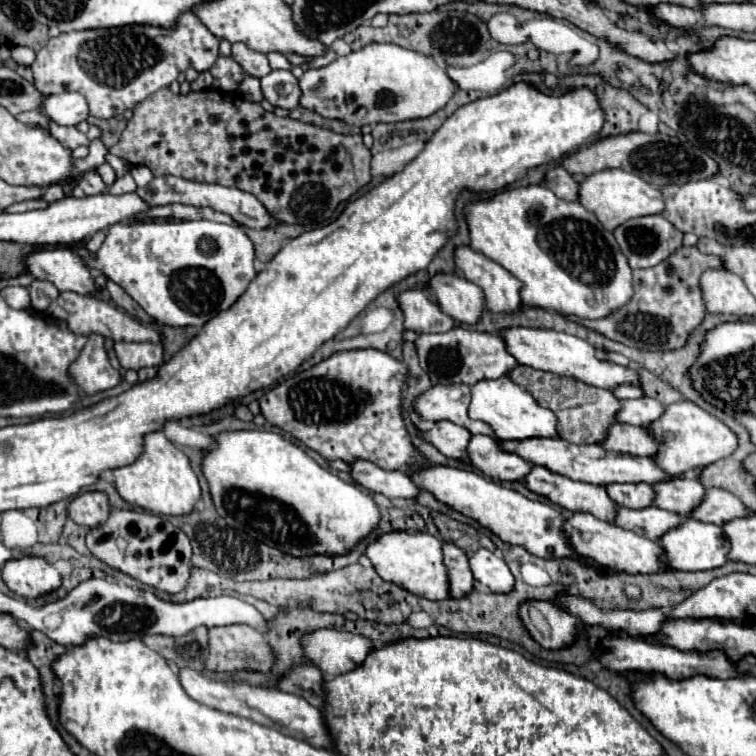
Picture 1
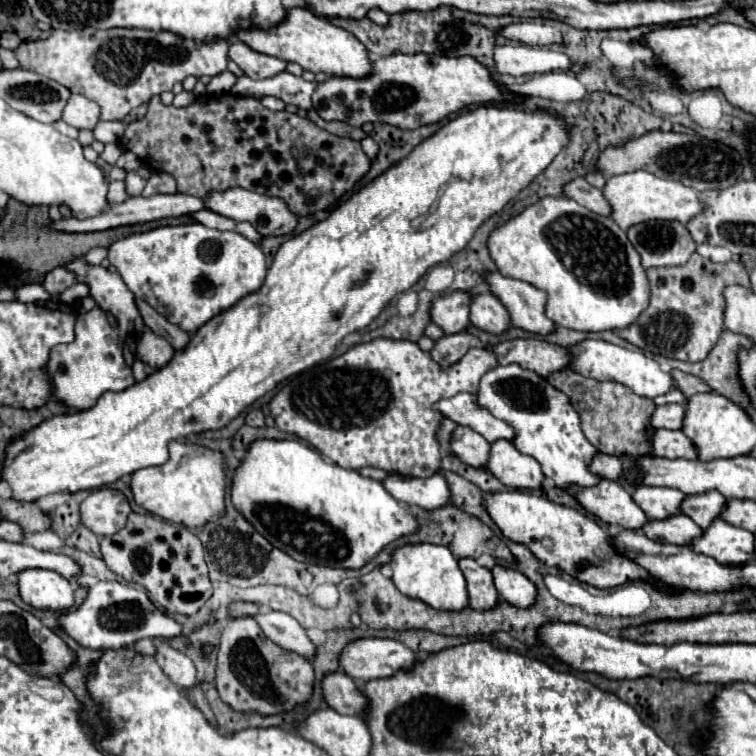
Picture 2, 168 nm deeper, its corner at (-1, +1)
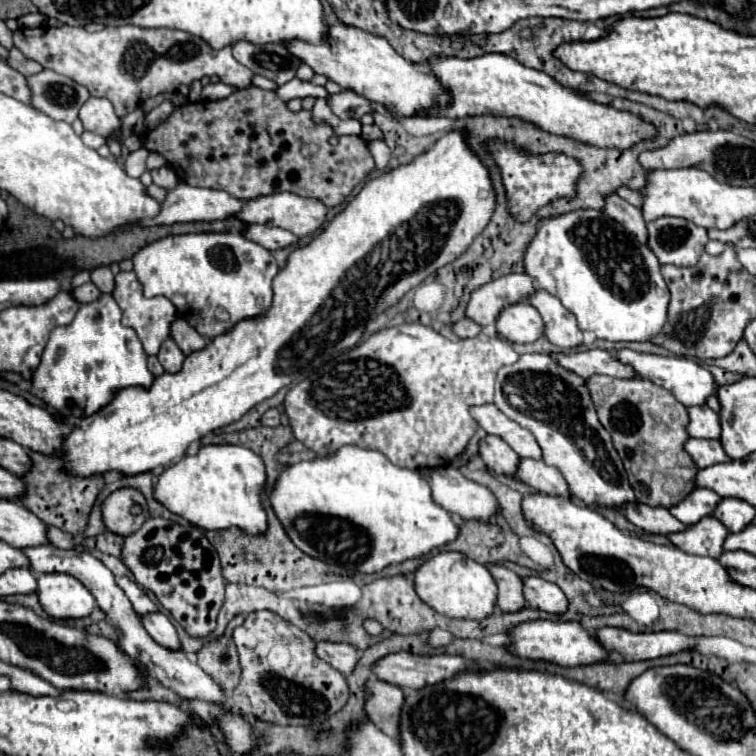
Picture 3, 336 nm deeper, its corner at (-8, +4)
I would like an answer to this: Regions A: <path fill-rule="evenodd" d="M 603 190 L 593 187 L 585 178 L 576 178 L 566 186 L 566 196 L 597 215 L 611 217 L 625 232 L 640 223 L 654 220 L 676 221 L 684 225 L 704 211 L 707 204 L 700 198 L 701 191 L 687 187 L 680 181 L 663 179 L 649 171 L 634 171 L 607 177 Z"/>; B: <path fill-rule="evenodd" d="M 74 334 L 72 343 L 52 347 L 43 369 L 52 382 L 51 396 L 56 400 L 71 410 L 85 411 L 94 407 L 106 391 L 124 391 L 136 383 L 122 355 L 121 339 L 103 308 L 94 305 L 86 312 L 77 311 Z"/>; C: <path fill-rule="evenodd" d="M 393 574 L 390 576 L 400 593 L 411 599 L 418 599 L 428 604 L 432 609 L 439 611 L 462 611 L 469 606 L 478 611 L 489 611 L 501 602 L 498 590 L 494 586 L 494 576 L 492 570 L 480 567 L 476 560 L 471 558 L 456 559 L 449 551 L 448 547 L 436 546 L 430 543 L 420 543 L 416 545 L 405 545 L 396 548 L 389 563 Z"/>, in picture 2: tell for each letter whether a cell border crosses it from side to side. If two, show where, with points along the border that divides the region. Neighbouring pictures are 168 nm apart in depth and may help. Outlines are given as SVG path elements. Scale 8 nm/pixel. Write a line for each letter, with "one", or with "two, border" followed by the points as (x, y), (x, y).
A: two, border (603, 190), (602, 192), (611, 207), (611, 216)
B: one
C: two, border (458, 560), (459, 568), (465, 578), (469, 605)

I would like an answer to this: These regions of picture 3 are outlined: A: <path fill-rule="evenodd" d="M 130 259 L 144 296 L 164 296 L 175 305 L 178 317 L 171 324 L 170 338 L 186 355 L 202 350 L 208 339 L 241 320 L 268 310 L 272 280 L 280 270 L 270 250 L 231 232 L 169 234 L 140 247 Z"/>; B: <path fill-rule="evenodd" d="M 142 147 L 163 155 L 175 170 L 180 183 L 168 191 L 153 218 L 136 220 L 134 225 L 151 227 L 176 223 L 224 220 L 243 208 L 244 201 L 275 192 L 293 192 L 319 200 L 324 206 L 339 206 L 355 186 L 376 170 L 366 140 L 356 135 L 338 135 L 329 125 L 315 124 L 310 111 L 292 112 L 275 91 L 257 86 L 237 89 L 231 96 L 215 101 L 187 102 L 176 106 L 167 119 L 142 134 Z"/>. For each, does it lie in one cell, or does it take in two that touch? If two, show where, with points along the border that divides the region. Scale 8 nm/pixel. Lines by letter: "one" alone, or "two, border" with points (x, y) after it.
A: two, border (178, 317), (181, 316), (207, 339)
B: two, border (180, 181), (184, 180), (190, 185), (222, 189), (243, 201)

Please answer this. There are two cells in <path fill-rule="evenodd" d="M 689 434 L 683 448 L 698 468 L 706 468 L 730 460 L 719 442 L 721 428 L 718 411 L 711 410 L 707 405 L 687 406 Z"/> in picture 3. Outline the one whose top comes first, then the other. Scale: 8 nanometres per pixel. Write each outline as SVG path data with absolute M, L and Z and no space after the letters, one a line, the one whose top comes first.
M707 405L687 406L688 424L686 431L689 437L699 439L719 439L721 428L718 411L711 410Z
M689 437L683 448L698 468L706 468L730 460L718 439L699 439Z

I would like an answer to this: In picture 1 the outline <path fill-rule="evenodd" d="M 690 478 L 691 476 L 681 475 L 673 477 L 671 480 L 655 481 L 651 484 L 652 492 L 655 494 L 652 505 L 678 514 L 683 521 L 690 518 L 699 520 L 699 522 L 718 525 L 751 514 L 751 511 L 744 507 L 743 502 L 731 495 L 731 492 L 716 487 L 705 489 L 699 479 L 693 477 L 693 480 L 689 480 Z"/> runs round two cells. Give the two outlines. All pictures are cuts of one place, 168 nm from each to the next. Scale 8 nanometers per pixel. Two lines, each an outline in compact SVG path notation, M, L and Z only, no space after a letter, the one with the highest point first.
M676 476L671 480L655 481L651 484L653 497L652 505L681 516L682 520L689 518L691 510L703 501L705 487L699 479L691 476Z
M714 487L705 490L703 501L691 510L689 518L703 523L722 525L729 520L750 514L751 511L744 507L739 498L723 488Z

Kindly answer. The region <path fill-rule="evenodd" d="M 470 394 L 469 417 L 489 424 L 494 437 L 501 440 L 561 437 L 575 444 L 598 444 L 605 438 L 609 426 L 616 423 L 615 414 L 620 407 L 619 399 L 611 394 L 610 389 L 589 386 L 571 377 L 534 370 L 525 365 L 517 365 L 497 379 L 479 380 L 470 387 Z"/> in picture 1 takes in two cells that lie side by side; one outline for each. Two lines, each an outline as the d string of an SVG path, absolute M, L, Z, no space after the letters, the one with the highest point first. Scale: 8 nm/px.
M517 365L506 372L506 375L523 391L529 392L539 406L553 411L557 421L557 435L563 440L575 444L598 444L605 438L609 426L616 423L615 414L620 403L619 399L611 394L610 389L589 386L571 377L534 370L525 365Z
M507 375L497 379L479 380L470 387L468 415L491 426L494 437L501 440L532 437L558 437L553 411L539 406L529 392L523 391L509 380Z

